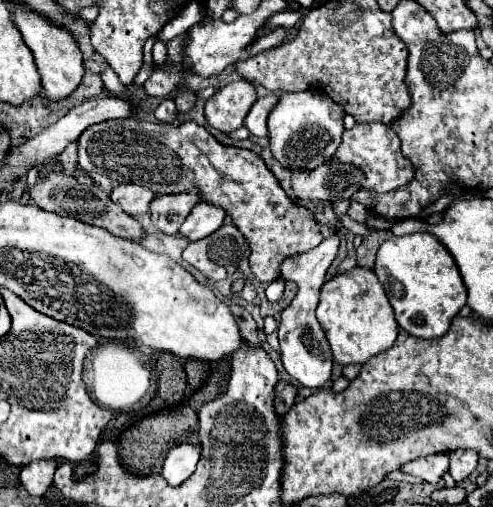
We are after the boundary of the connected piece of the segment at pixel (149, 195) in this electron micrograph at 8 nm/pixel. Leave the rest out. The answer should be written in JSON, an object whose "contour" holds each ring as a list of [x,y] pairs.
{"contour":[[[117,185],[111,191],[111,201],[115,201],[125,213],[137,217],[149,211],[149,203],[155,197],[151,189],[137,187],[137,185]]]}

